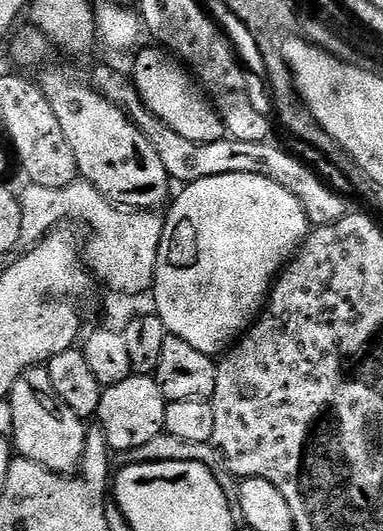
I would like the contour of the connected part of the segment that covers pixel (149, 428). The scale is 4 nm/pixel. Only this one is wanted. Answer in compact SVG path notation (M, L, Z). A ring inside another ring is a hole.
M131 375L117 386L105 388L97 413L97 427L105 434L106 447L116 454L132 452L152 438L164 435L165 410L169 401L161 394L154 376Z

